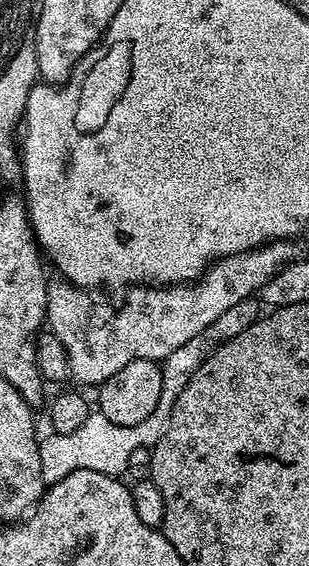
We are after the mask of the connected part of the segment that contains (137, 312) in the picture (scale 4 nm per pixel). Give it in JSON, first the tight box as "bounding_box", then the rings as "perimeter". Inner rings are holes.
{"bounding_box":[45,257,275,384],"perimeter":[[[230,257],[222,259],[210,266],[200,279],[188,285],[133,285],[128,288],[129,296],[118,311],[109,312],[105,307],[97,307],[88,290],[74,287],[72,283],[55,281],[49,283],[49,300],[45,317],[48,330],[62,342],[66,349],[68,374],[81,383],[103,384],[119,369],[133,361],[152,359],[163,361],[179,345],[191,341],[195,333],[203,333],[211,321],[217,320],[222,313],[227,313],[231,305],[239,305],[239,301],[254,298],[267,281],[273,278],[275,267],[264,263],[257,257]]]}

